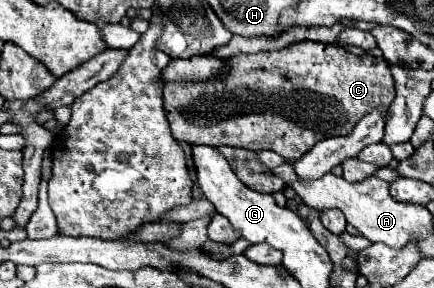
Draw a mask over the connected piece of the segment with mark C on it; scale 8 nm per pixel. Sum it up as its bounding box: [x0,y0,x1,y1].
[163,42,395,162]

